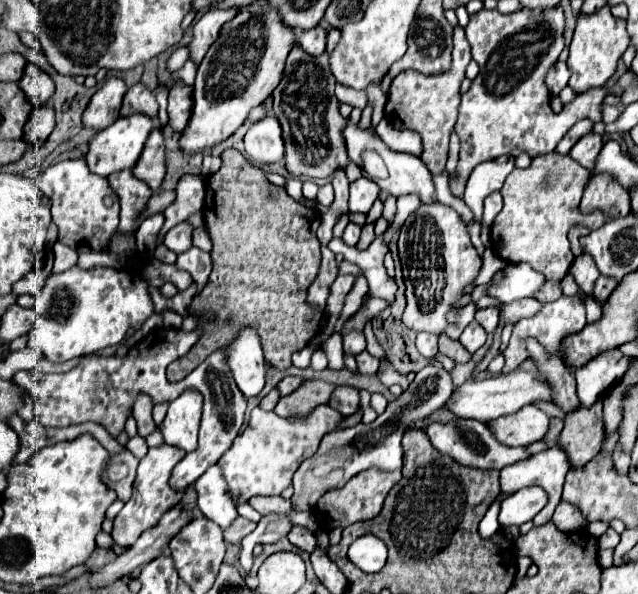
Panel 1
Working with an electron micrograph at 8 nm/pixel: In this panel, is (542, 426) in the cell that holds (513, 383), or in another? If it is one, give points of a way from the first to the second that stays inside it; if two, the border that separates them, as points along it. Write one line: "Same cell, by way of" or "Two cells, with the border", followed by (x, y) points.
Two cells, with the border (486, 423), (506, 414), (515, 414), (527, 405), (533, 405)

